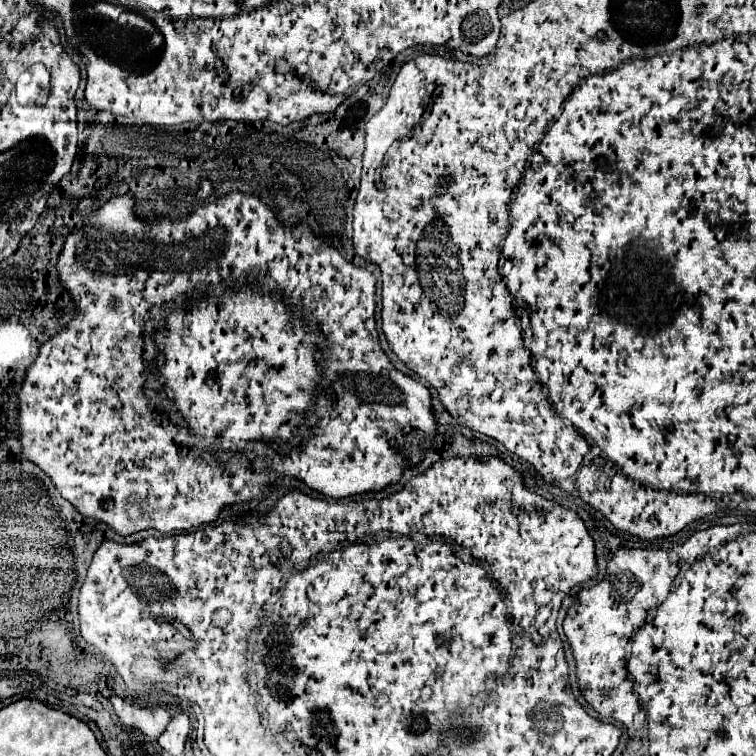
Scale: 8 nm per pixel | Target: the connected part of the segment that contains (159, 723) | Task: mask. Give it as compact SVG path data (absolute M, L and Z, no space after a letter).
M112 697L112 705L124 725L142 731L150 741L158 741L158 737L164 733L164 729L172 721L170 713L162 707L156 707L156 709L134 707L134 705L122 701L120 697Z

